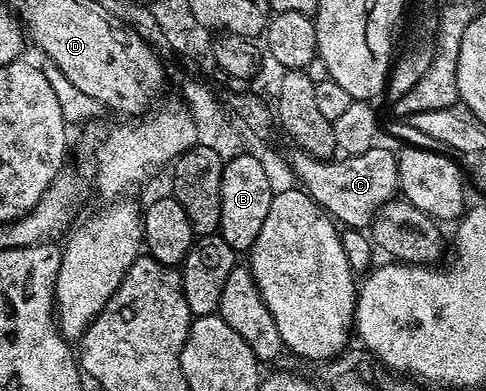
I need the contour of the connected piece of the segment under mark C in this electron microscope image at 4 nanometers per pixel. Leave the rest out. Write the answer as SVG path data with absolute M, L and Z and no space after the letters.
M376 146L365 150L365 154L344 155L343 160L311 156L308 152L292 151L291 168L298 183L307 195L313 197L327 215L348 228L367 230L371 219L381 205L396 199L399 192L397 156L394 151Z

